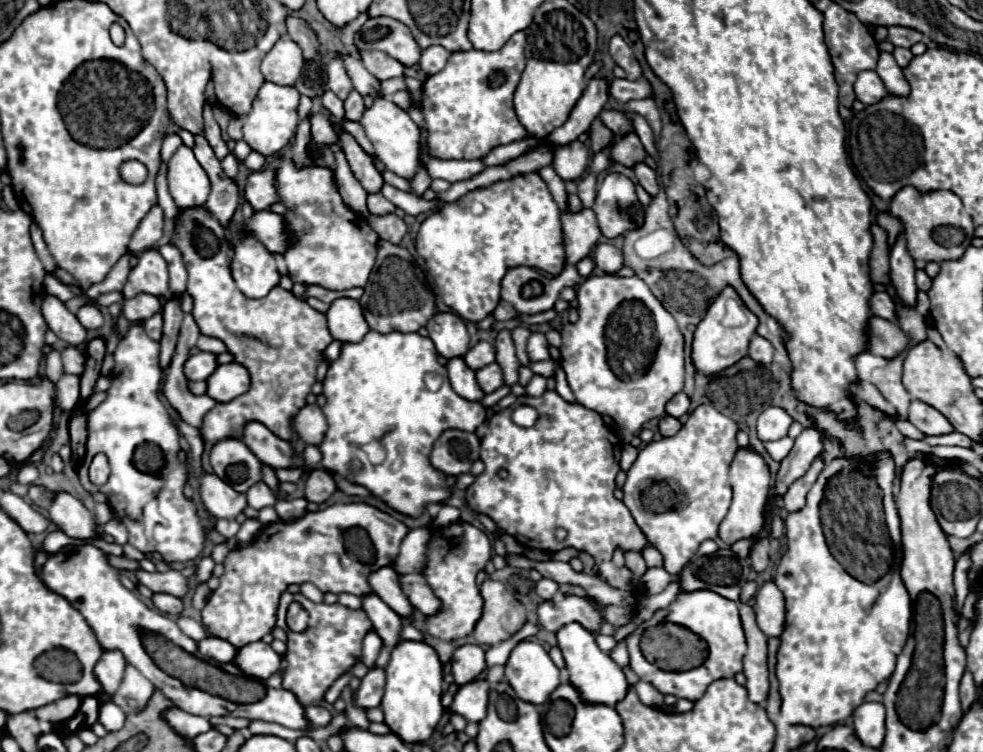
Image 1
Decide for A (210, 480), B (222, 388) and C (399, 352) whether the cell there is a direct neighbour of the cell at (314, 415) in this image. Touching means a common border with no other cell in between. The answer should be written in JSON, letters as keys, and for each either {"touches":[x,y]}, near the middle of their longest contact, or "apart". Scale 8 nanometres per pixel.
{"A":"apart","B":"apart","C":{"touches":[326,425]}}

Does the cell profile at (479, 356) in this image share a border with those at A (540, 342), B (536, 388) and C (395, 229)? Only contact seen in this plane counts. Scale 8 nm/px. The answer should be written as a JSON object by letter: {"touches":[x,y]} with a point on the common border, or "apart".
{"A":"apart","B":"apart","C":"apart"}

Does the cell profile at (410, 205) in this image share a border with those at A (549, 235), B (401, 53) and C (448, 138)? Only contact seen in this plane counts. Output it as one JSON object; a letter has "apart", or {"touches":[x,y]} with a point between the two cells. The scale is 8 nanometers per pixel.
{"A":{"touches":[432,210]},"B":"apart","C":"apart"}

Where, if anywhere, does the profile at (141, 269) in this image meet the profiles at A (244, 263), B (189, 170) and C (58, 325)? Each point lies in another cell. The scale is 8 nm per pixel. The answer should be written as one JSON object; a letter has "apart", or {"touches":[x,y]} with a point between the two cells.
{"A":"apart","B":"apart","C":"apart"}

